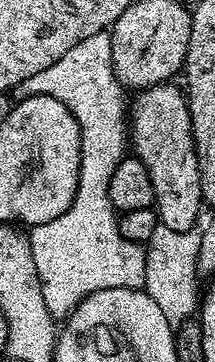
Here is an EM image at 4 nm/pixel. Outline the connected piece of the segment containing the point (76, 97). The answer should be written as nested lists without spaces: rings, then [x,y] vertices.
[[[96,33],[88,39],[83,39],[66,51],[60,59],[55,59],[51,67],[43,67],[43,71],[35,71],[19,86],[25,95],[42,93],[51,95],[75,115],[75,123],[81,128],[81,158],[79,159],[79,179],[77,190],[73,196],[71,207],[63,211],[55,219],[47,223],[39,223],[28,230],[31,254],[34,255],[39,283],[42,284],[43,298],[50,315],[54,319],[64,319],[72,313],[73,308],[87,295],[95,291],[103,291],[111,287],[124,289],[144,289],[145,249],[131,243],[119,235],[117,218],[119,216],[113,208],[109,198],[111,175],[115,175],[115,167],[119,167],[121,158],[127,153],[127,105],[123,86],[113,74],[113,58],[110,57],[111,39],[109,33]]]

